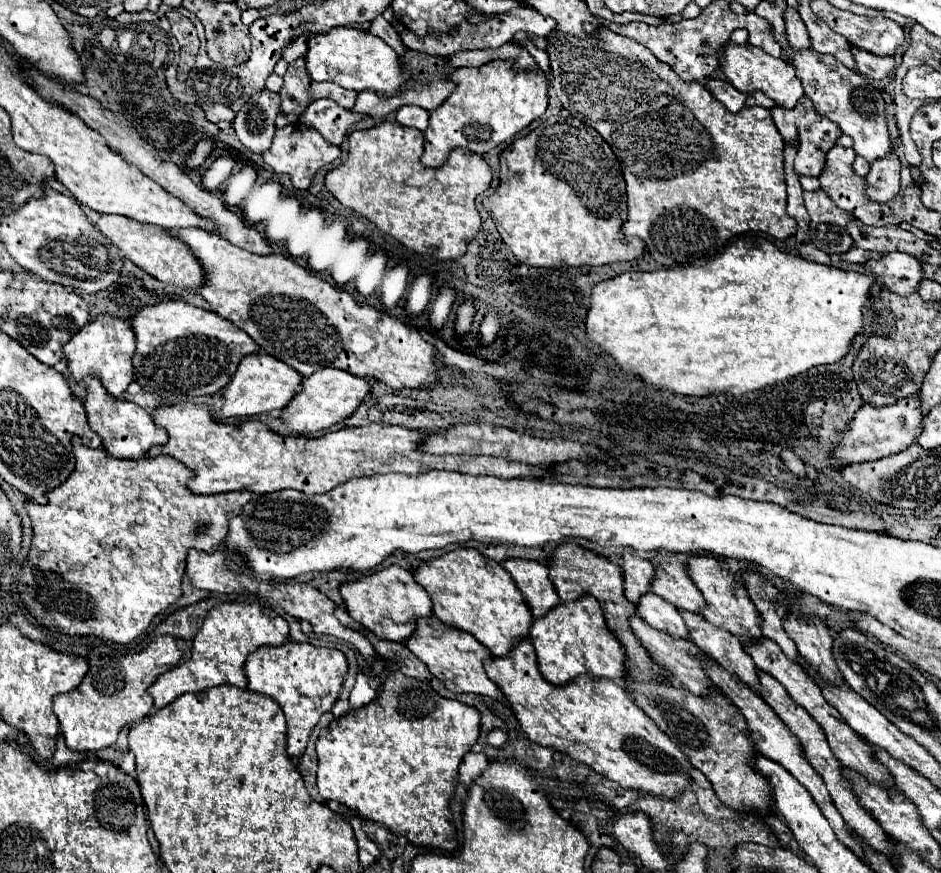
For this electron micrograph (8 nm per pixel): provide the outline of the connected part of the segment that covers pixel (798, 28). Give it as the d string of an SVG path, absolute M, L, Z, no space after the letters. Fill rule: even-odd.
M785 8L783 12L783 20L785 20L785 32L787 32L787 40L793 48L801 50L801 48L809 48L809 34L805 30L805 24L801 22L801 16L797 14L795 8Z

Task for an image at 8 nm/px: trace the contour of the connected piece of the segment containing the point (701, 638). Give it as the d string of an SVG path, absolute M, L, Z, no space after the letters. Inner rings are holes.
M689 610L679 612L685 620L685 626L689 628L689 640L697 644L701 650L705 650L705 654L713 654L713 658L717 658L721 666L725 666L731 674L737 674L737 678L741 678L743 682L753 686L753 690L757 690L757 668L749 654L745 654L741 640L729 634L729 630L705 622L701 614Z

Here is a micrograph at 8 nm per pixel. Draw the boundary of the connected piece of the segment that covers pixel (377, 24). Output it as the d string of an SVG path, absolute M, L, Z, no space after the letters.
M377 16L375 18L375 22L371 22L369 24L369 28L367 28L371 34L375 34L375 36L379 36L383 42L387 42L397 54L405 54L407 52L407 46L401 42L401 38L399 38L399 34L395 32L395 28L383 18L383 16Z

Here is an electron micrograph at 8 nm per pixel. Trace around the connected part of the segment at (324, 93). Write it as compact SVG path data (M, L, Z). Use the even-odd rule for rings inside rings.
M303 58L289 64L283 80L285 80L285 84L279 92L281 112L277 114L277 128L297 122L299 116L303 114L303 110L317 98L333 98L343 108L353 108L355 98L357 98L357 92L345 90L333 82L313 82L305 74Z

